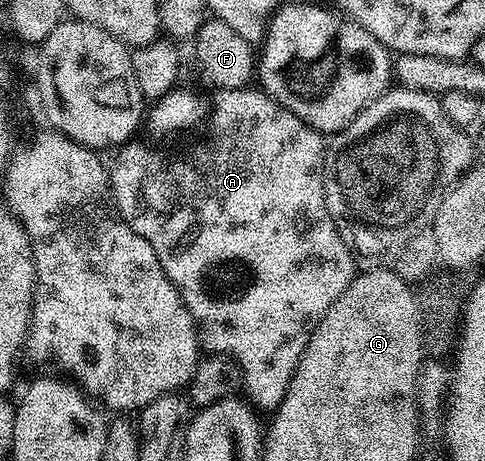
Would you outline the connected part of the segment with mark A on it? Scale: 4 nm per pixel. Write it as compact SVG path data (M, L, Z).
M250 86L235 90L222 88L216 95L217 97L211 100L211 111L207 117L209 148L213 152L203 153L201 160L172 160L171 157L164 156L163 153L156 152L155 149L148 148L145 144L126 143L116 153L118 156L113 168L111 164L109 187L117 212L125 219L127 226L131 226L135 234L139 234L139 238L151 242L151 250L155 250L155 258L159 258L159 266L163 266L163 274L167 274L175 290L179 290L191 318L198 326L199 343L202 349L209 354L229 356L232 360L236 360L237 365L241 367L241 383L249 403L262 413L272 414L283 402L287 386L297 372L299 358L311 334L317 329L319 322L327 314L327 310L331 310L335 298L339 298L339 294L343 294L343 290L347 290L347 286L353 281L355 256L345 239L341 237L341 232L335 226L327 210L325 201L327 144L322 133L307 126L307 122L295 118L291 110L287 110L282 104L271 99L265 91L258 90L256 87Z

